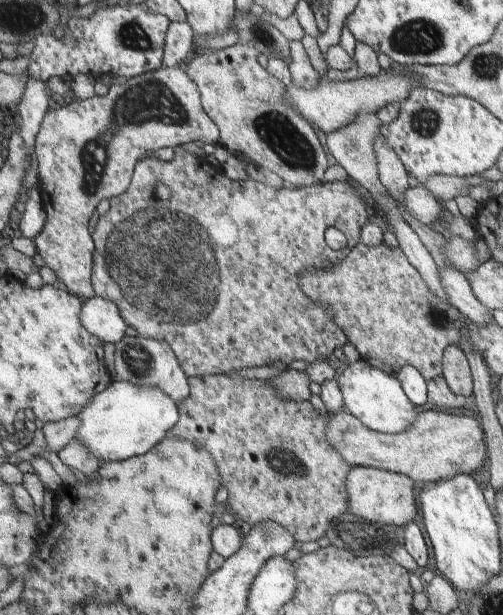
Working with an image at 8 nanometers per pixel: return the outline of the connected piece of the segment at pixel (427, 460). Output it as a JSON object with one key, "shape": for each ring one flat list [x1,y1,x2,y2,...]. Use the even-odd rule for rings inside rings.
{"shape":[[347,410,333,414,328,420,328,442,354,467,374,467,398,472,418,484,438,482,455,474,481,475,482,462,487,457,484,432,478,418,426,410,416,414,416,420,399,433,384,433,368,428,360,418]]}

